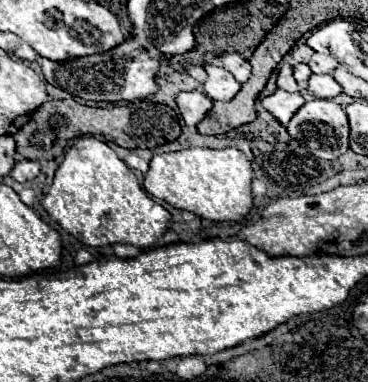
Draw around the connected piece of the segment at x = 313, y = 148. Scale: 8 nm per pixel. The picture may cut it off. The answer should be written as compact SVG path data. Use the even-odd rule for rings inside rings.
M316 98L306 102L290 120L290 124L286 126L288 134L300 142L300 146L316 156L316 158L324 158L324 160L334 160L340 154L344 154L348 150L348 134L350 134L350 124L348 124L348 116L344 112L344 108L340 104L336 104L334 100L328 98Z

